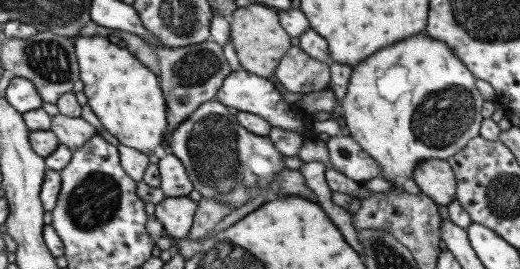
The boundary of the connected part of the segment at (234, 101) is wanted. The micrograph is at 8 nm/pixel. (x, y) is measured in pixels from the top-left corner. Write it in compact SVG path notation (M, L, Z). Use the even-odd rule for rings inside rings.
M246 70L241 72L232 71L231 74L223 80L222 86L218 89L217 98L219 101L230 108L242 112L251 112L267 120L272 127L280 127L301 134L305 140L315 138L311 124L313 116L307 113L298 105L286 103L278 91L278 87L268 78L262 78L256 74L251 74Z

